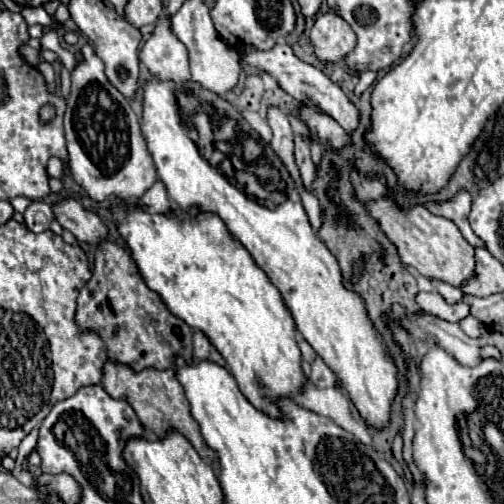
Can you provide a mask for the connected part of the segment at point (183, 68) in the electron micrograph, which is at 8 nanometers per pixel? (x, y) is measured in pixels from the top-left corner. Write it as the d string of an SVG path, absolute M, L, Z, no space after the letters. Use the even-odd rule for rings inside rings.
M161 14L151 38L143 44L139 52L141 62L149 68L155 78L175 78L187 80L189 62L187 62L187 48L171 30L171 18Z

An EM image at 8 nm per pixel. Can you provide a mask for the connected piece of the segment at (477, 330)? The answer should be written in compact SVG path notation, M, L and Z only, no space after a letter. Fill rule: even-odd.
M471 316L463 318L463 320L459 322L459 328L461 328L467 336L471 336L471 338L479 338L481 332L483 332L483 324L481 324L477 318L471 318Z

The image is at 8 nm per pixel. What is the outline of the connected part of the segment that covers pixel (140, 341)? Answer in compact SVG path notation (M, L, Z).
M111 240L97 244L93 276L77 298L77 322L103 338L109 358L127 362L133 370L143 370L147 366L165 370L173 366L175 356L183 356L187 362L193 360L193 330L163 306L159 294L139 278L127 250Z

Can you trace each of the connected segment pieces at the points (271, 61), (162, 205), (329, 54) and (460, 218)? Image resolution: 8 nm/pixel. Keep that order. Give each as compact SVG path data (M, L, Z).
M275 44L271 50L253 50L249 54L241 54L241 62L249 64L251 68L267 72L271 78L277 80L279 88L283 92L291 94L295 100L309 100L309 102L321 106L323 112L327 112L329 116L333 116L335 122L339 122L347 132L353 132L357 128L357 124L359 124L359 108L321 70L317 70L311 64L299 60L293 54L293 50L291 50L289 44Z
M157 182L151 190L147 190L147 194L143 194L143 198L137 200L141 206L147 206L149 210L171 210L173 202L167 198L165 186L161 182Z
M335 12L317 14L311 28L311 42L319 60L341 62L355 48L355 32Z
M459 190L453 198L445 200L445 202L425 202L425 206L437 214L437 216L443 216L443 218L449 218L451 222L455 222L455 226L461 230L463 238L471 244L471 246L483 246L483 242L479 242L479 238L475 238L473 230L469 228L469 222L467 222L467 214L471 210L471 194L465 192L465 190Z

